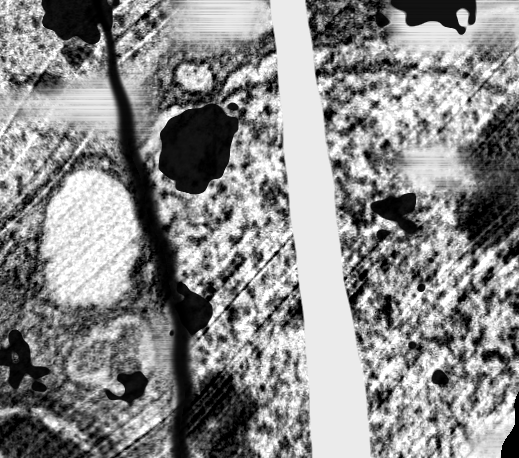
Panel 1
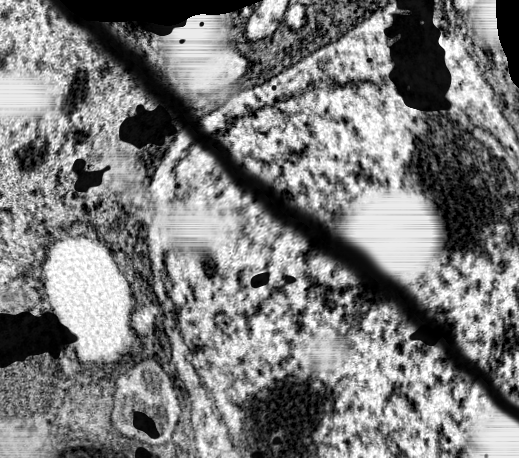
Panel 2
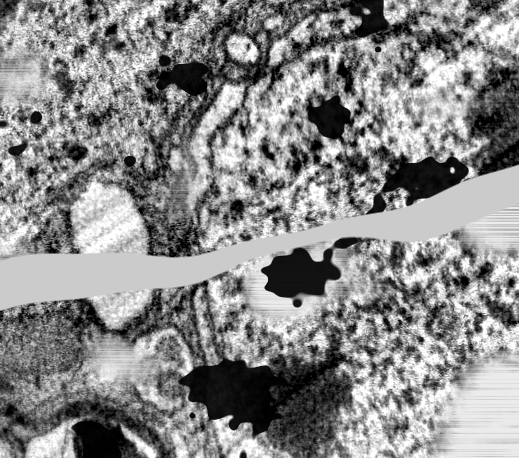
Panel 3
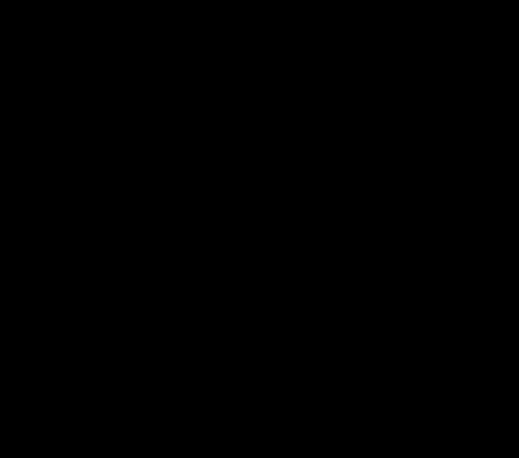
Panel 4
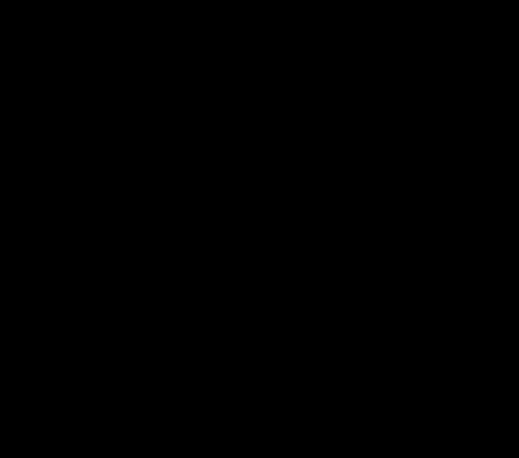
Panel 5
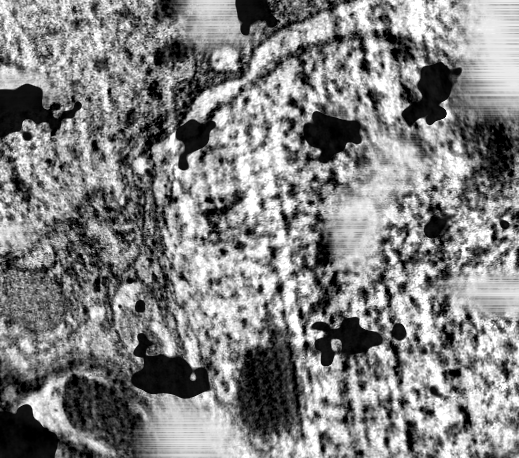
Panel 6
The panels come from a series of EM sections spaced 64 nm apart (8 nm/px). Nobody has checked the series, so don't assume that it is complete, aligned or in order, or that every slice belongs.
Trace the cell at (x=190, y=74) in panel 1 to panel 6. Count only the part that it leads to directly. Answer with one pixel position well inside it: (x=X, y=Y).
(x=223, y=58)

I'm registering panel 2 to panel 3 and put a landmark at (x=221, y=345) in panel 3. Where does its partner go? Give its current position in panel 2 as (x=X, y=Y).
(x=201, y=371)

